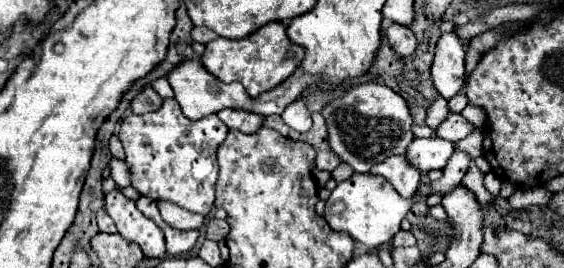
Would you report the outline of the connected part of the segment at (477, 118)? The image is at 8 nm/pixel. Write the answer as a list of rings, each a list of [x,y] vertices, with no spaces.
[[[470,104],[464,108],[462,116],[464,116],[464,118],[470,122],[470,124],[474,124],[476,128],[482,128],[482,126],[484,126],[484,120],[486,120],[484,112],[480,112],[480,108],[472,108]]]

